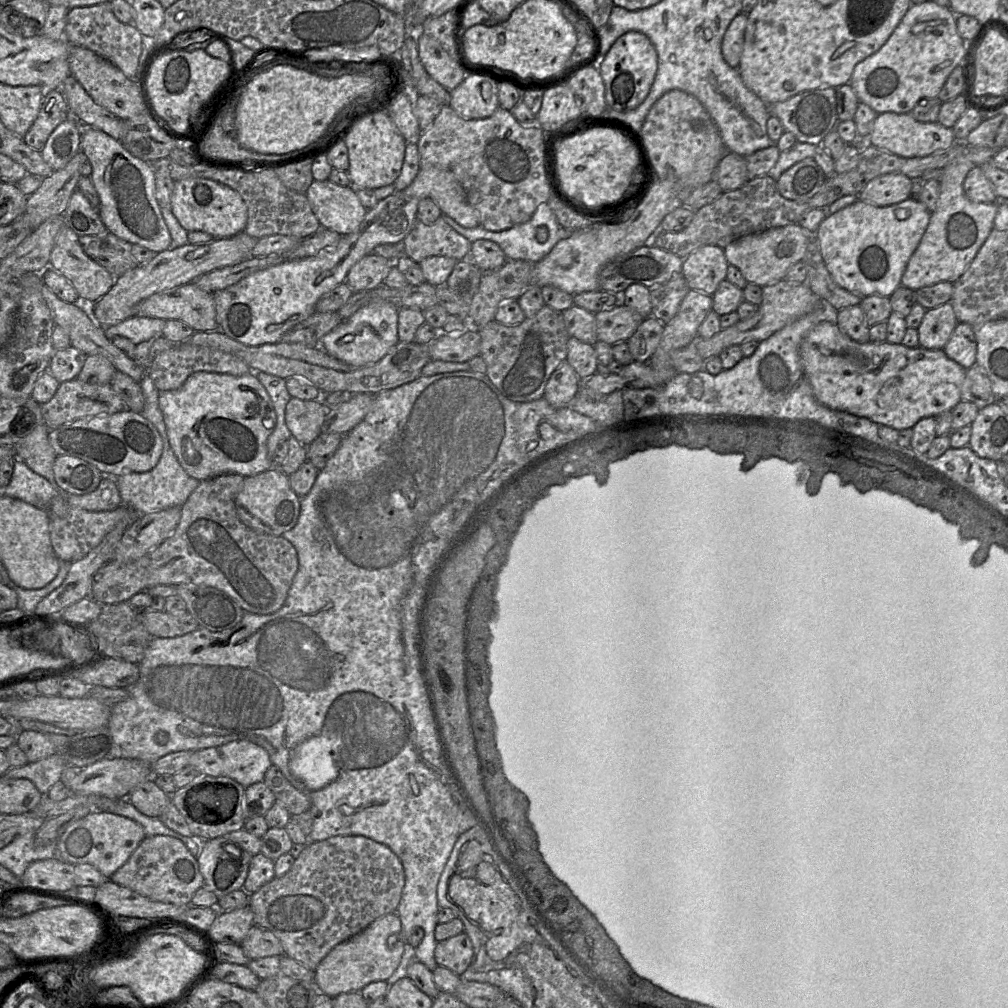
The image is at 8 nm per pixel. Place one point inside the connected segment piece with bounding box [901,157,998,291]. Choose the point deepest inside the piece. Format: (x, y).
(958, 227)

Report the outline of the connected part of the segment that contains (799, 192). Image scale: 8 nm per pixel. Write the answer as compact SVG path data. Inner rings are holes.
M806 158L783 172L776 183L784 198L802 202L813 197L826 179L815 159Z

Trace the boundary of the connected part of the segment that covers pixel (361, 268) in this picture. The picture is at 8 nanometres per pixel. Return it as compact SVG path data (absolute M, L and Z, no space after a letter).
M372 253L352 266L345 282L353 293L370 291L383 284L393 265L394 261Z

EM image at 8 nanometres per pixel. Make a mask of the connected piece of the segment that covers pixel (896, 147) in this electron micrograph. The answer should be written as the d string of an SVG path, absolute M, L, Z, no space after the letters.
M885 112L878 114L868 137L868 143L902 157L924 157L947 150L956 142L952 128L938 122L919 122L911 113Z

